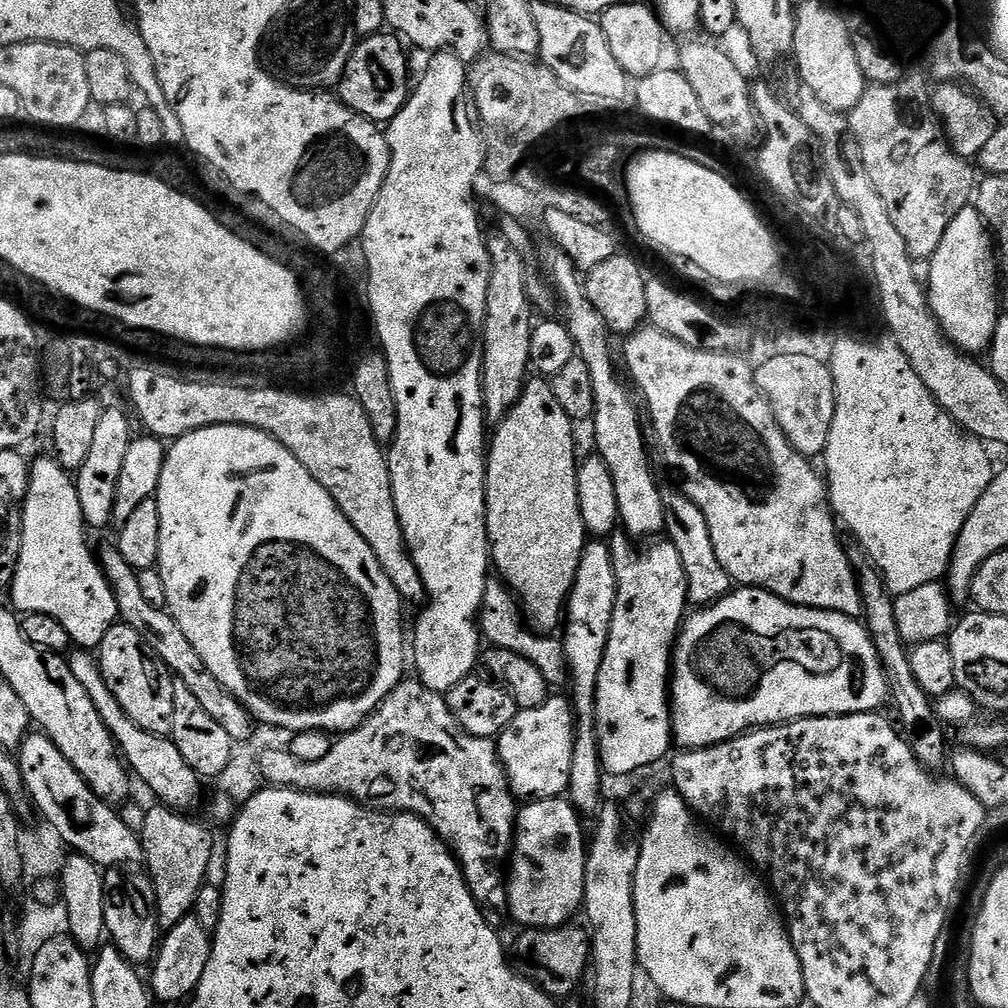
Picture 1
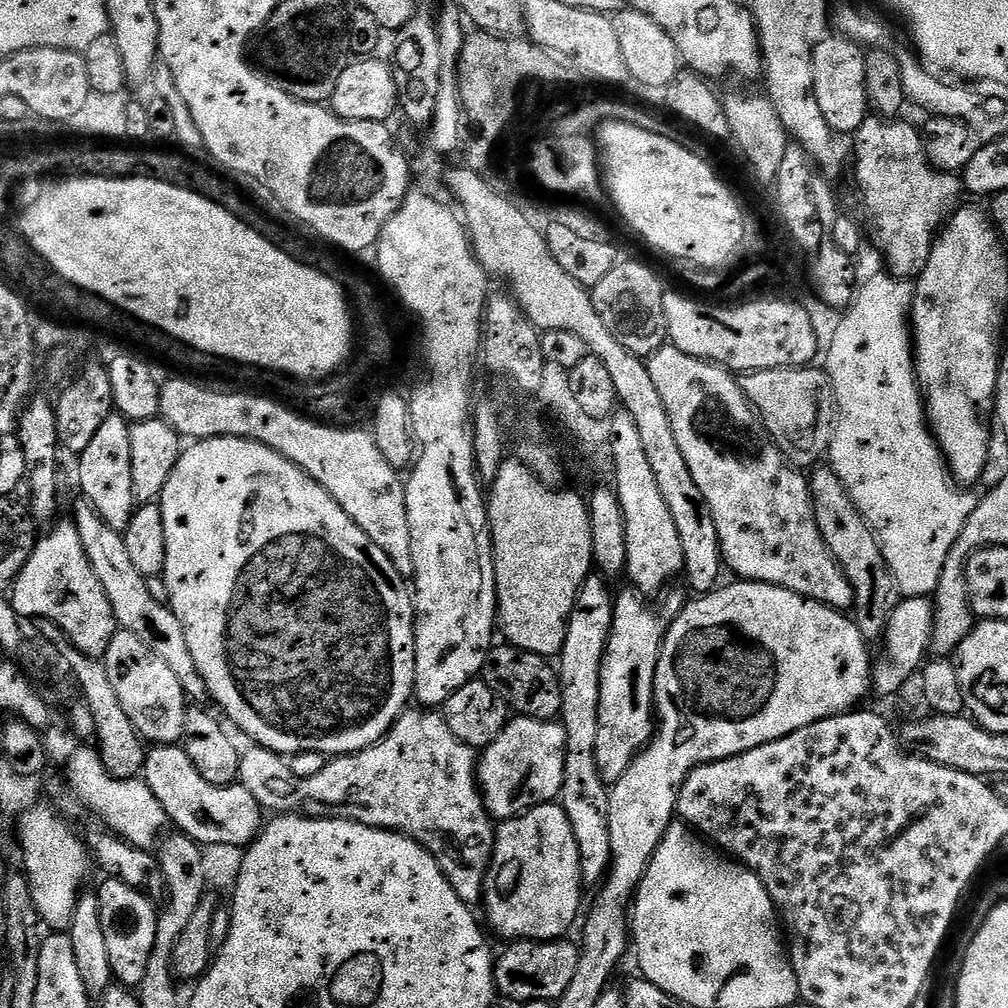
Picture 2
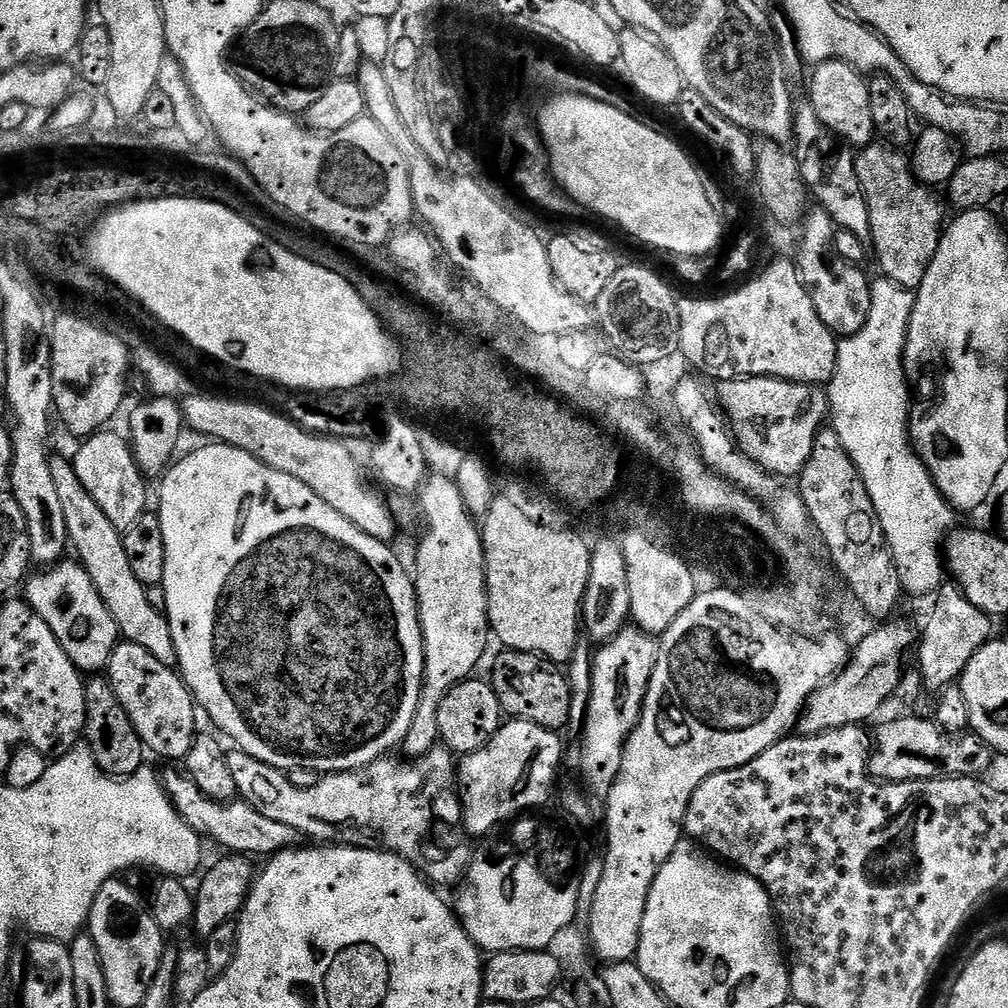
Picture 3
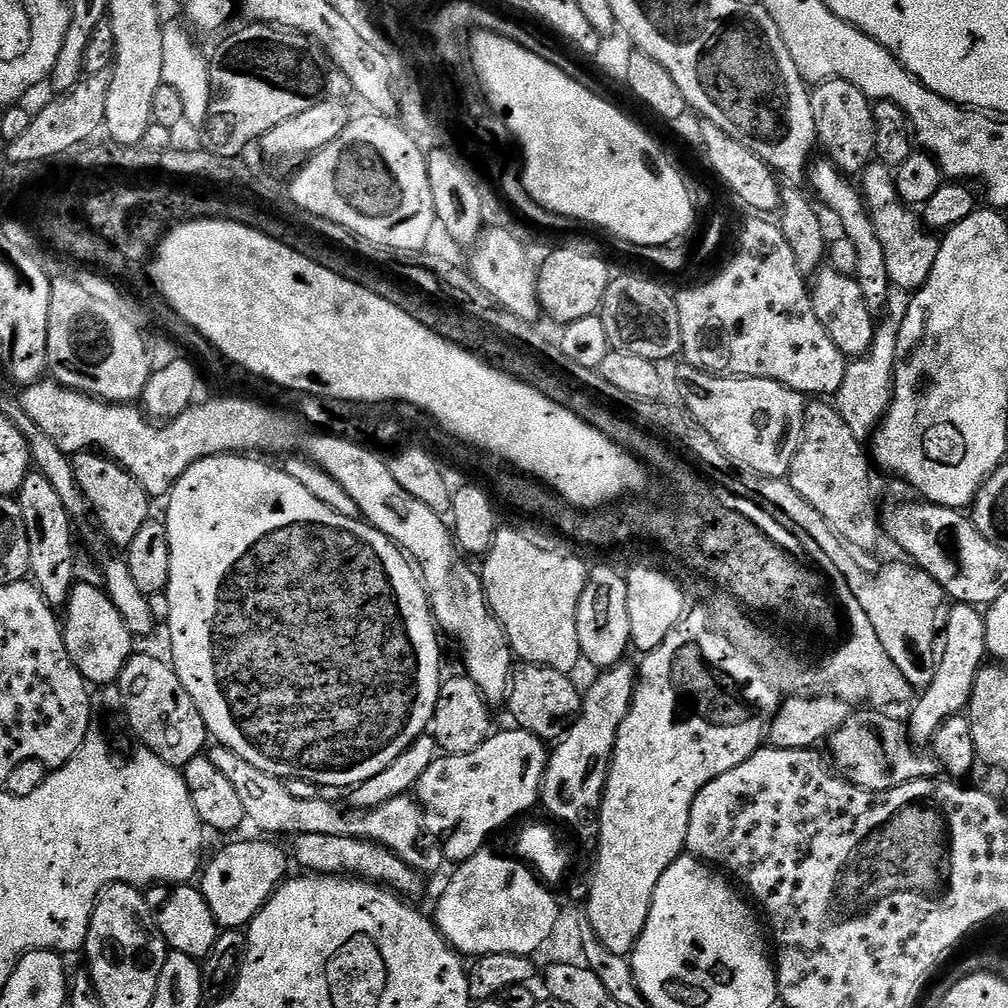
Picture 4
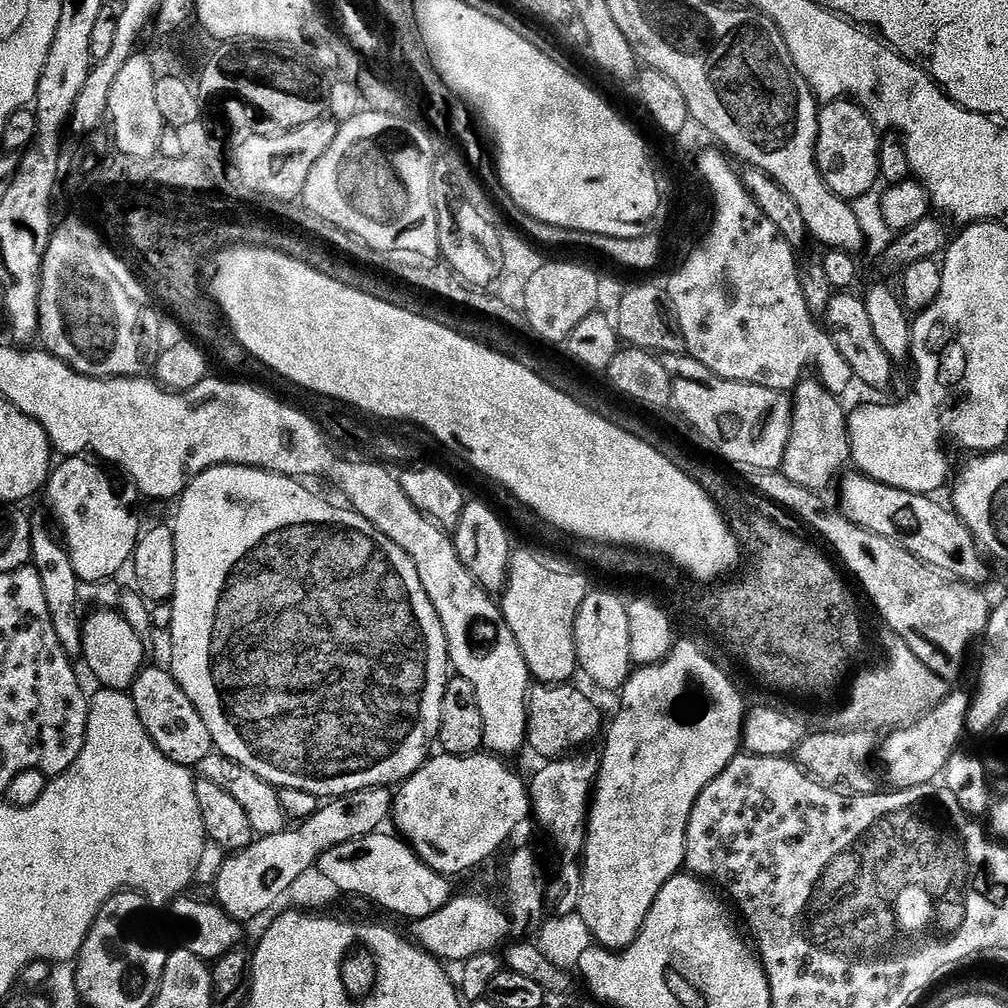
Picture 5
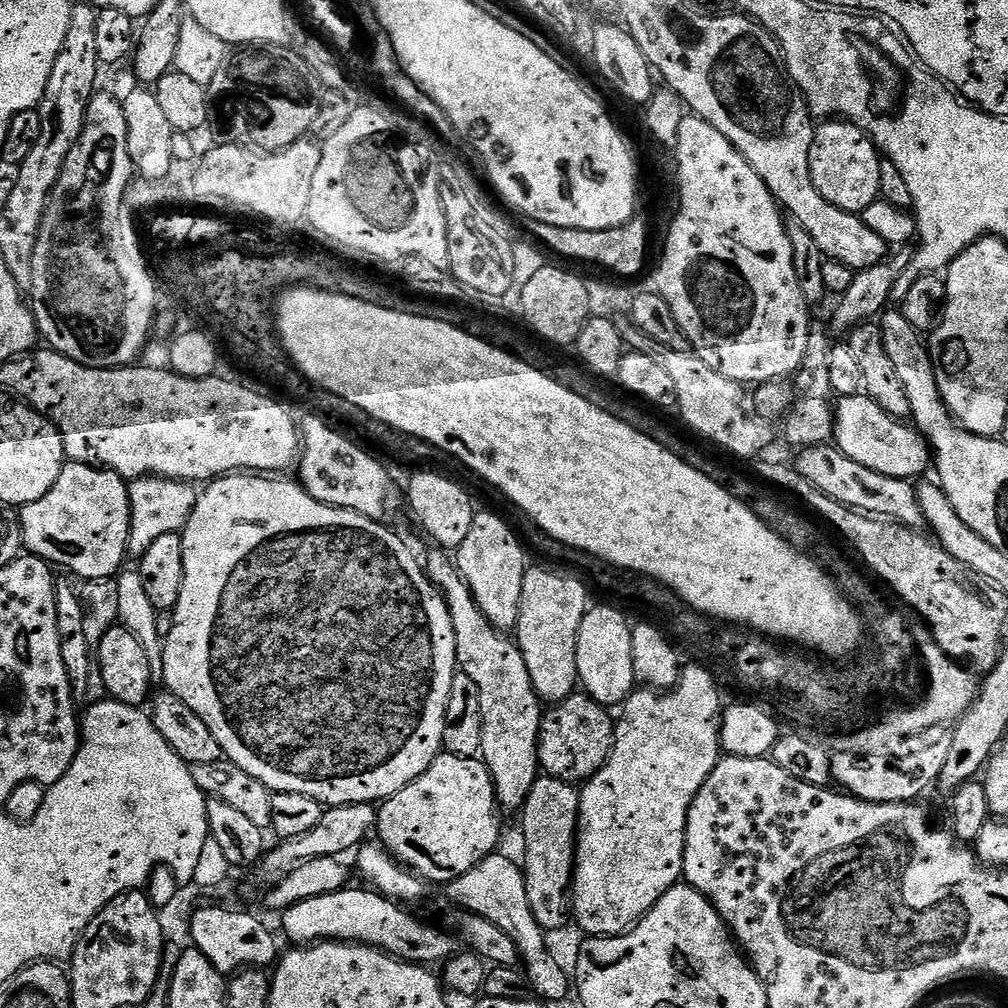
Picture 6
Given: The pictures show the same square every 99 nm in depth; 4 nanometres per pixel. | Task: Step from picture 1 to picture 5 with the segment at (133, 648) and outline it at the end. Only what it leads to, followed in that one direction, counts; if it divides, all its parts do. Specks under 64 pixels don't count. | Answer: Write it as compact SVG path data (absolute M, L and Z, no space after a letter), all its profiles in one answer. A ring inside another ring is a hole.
M167 667L141 668L138 678L132 683L130 695L142 726L146 726L150 738L158 746L158 750L166 754L166 758L192 770L200 765L202 758L214 751L212 735L210 730L206 730L206 722L202 722L202 714L194 710L194 702L186 698L182 686L178 686Z

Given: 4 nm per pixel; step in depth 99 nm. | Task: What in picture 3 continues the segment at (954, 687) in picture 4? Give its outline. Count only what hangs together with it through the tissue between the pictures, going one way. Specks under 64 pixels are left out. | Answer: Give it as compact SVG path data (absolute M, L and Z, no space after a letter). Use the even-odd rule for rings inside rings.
M955 582L941 584L940 591L935 593L932 602L932 610L924 630L922 628L920 632L916 655L918 654L918 672L923 687L938 692L959 679L970 658L991 639L994 622L964 597L964 592Z

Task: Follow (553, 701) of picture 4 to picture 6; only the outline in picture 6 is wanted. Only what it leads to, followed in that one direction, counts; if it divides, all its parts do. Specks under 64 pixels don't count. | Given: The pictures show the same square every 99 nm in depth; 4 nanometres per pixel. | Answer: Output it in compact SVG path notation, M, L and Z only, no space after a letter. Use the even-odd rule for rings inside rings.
M574 694L543 713L538 758L543 775L569 782L586 782L610 758L616 741L616 720L609 709L587 694Z

